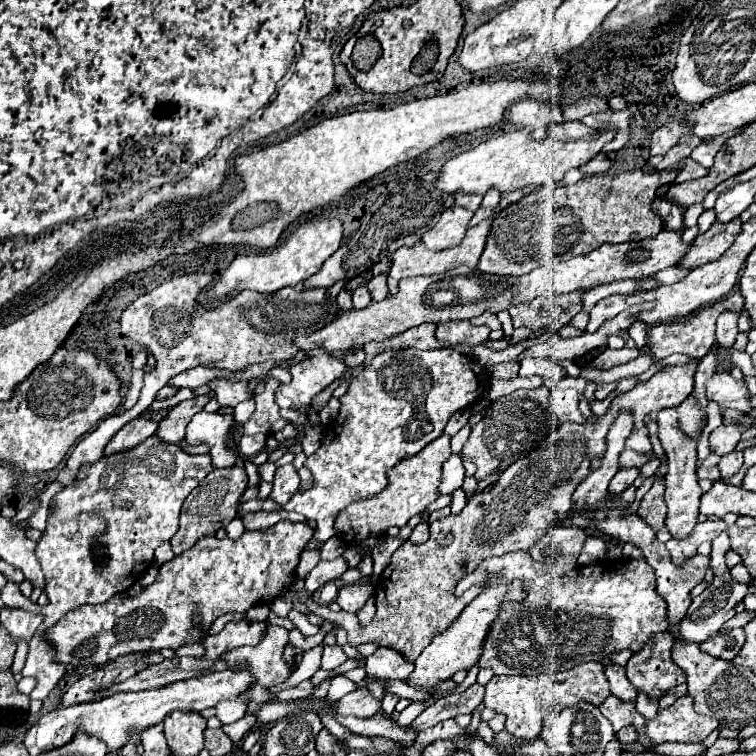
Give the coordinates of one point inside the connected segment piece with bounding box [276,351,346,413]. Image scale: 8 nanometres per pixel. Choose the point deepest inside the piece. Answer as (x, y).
(309, 377)

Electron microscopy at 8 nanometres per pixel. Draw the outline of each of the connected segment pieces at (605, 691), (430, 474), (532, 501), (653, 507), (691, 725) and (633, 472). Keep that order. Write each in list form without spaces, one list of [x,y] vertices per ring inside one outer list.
[[[582,663],[564,673],[542,673],[534,677],[524,675],[494,675],[486,685],[484,705],[506,715],[506,731],[520,739],[532,739],[540,733],[542,721],[550,713],[560,713],[566,707],[578,705],[580,699],[596,707],[610,695],[602,663]]]
[[[446,434],[438,437],[436,441],[432,441],[430,445],[426,445],[418,455],[408,457],[406,461],[398,463],[390,473],[390,485],[378,493],[378,497],[372,497],[370,501],[358,501],[350,507],[346,507],[334,527],[336,527],[336,535],[342,537],[346,543],[360,543],[364,541],[368,535],[384,535],[388,527],[396,525],[396,527],[404,527],[408,523],[410,517],[422,513],[432,501],[436,501],[440,497],[438,493],[438,485],[442,479],[442,465],[451,455],[451,438]]]
[[[696,361],[658,371],[648,381],[638,383],[632,391],[618,395],[598,423],[562,423],[540,449],[502,471],[490,491],[476,493],[458,515],[448,515],[430,523],[430,539],[426,543],[414,545],[404,541],[394,551],[390,565],[384,569],[376,585],[376,615],[368,625],[362,625],[352,613],[334,613],[312,599],[308,601],[310,611],[330,623],[340,623],[348,633],[348,643],[354,647],[360,643],[378,643],[382,647],[398,649],[400,655],[414,661],[422,649],[438,633],[444,633],[464,607],[492,583],[484,581],[456,597],[454,589],[460,579],[476,571],[488,557],[530,551],[530,547],[534,547],[550,529],[564,525],[572,511],[574,489],[590,475],[590,461],[602,459],[606,453],[606,435],[622,411],[628,411],[634,417],[634,429],[626,439],[626,449],[638,453],[648,453],[652,449],[644,419],[656,419],[662,409],[678,407],[692,393],[694,369]]]
[[[656,479],[652,489],[644,495],[644,499],[640,501],[640,507],[636,511],[638,517],[642,521],[646,521],[646,525],[650,525],[654,531],[658,531],[664,525],[664,519],[666,519],[664,489],[666,489],[666,481],[664,479]]]
[[[680,697],[672,707],[658,711],[656,719],[646,721],[646,735],[652,743],[700,743],[718,727],[712,717],[702,717],[692,707],[692,697]]]
[[[630,467],[630,469],[618,469],[618,473],[614,475],[614,479],[610,481],[610,493],[614,493],[614,495],[618,495],[618,493],[622,493],[628,485],[632,485],[634,483],[634,479],[638,477],[638,469],[636,467]]]

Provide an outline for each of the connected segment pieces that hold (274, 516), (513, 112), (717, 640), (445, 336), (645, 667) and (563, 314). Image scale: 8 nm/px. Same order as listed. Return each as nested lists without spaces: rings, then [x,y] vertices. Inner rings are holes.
[[[256,511],[256,513],[248,513],[242,517],[242,523],[246,529],[266,529],[274,523],[278,523],[280,519],[288,519],[288,521],[304,521],[302,515],[292,513],[292,511]]]
[[[518,101],[510,109],[510,121],[524,129],[530,129],[530,139],[538,141],[548,137],[550,123],[564,123],[562,109],[552,103],[540,103],[540,101]]]
[[[730,629],[726,633],[716,633],[710,641],[704,641],[700,649],[712,657],[730,661],[744,645],[744,629]]]
[[[450,321],[438,325],[436,329],[436,339],[446,343],[448,347],[456,347],[456,345],[476,347],[484,343],[488,335],[490,335],[488,327],[476,327],[470,321]]]
[[[668,631],[654,637],[650,645],[644,645],[626,665],[628,681],[636,687],[638,693],[644,693],[648,699],[660,699],[666,691],[684,683],[684,673],[674,665],[670,657],[672,635]]]
[[[574,291],[558,297],[535,297],[531,302],[511,305],[508,309],[514,327],[526,325],[534,331],[552,329],[558,331],[578,311],[582,311],[582,295],[585,291]]]

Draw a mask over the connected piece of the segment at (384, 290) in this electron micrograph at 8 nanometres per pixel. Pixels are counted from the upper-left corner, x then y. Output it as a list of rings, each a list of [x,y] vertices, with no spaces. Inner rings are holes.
[[[378,275],[368,281],[368,291],[372,295],[372,301],[382,301],[388,297],[388,287],[386,287],[386,275]]]

